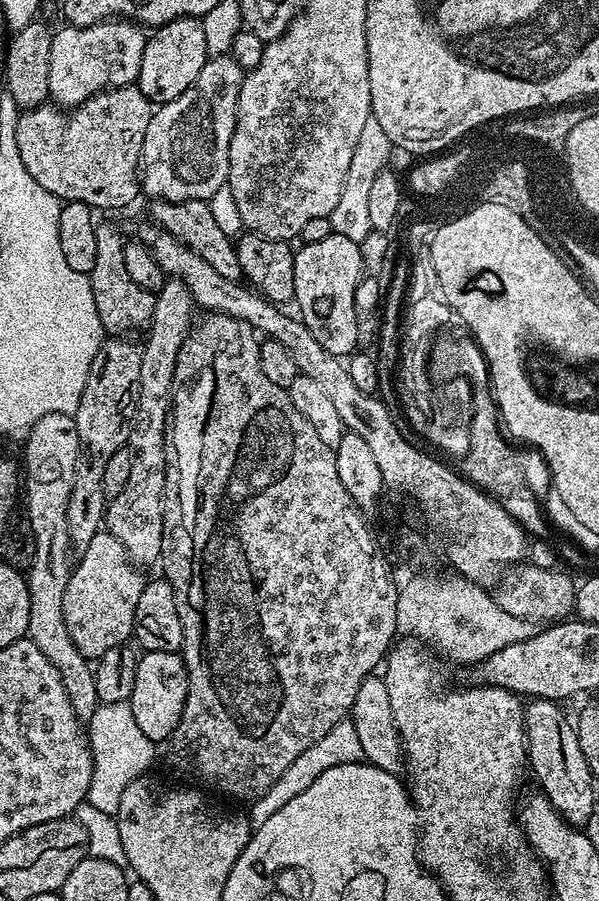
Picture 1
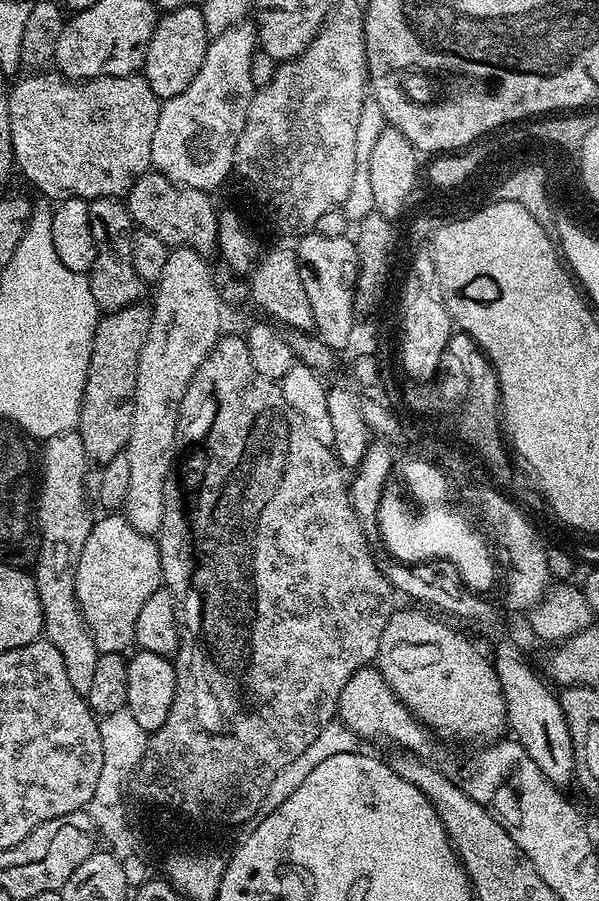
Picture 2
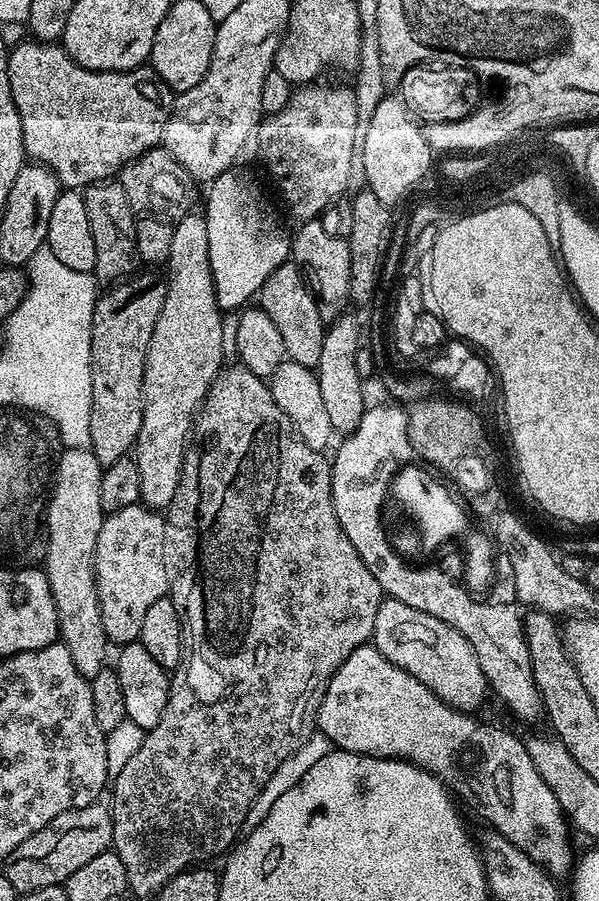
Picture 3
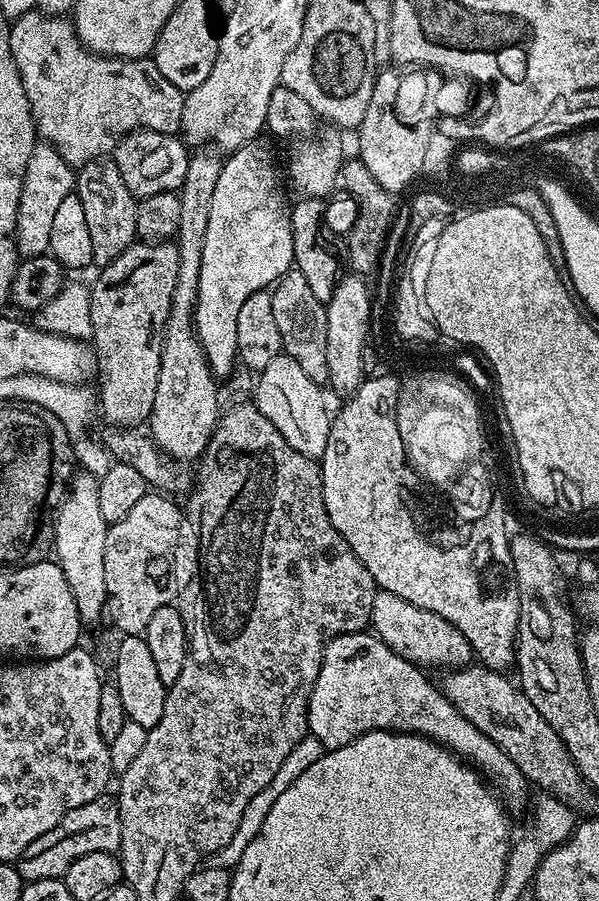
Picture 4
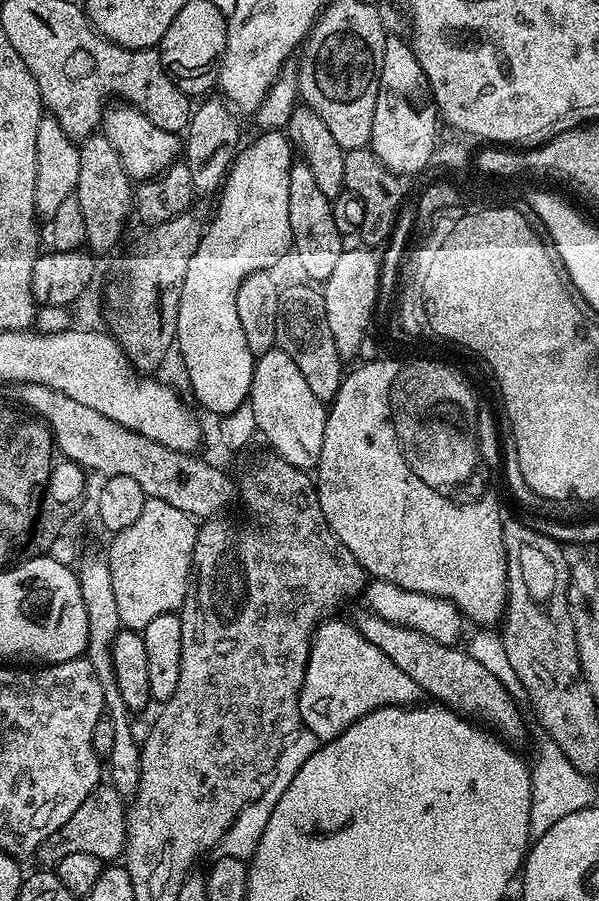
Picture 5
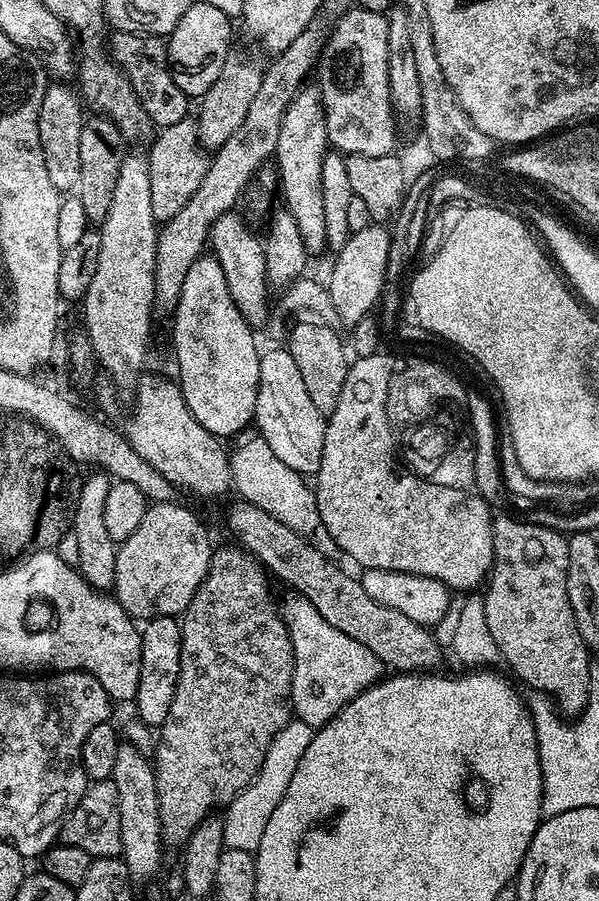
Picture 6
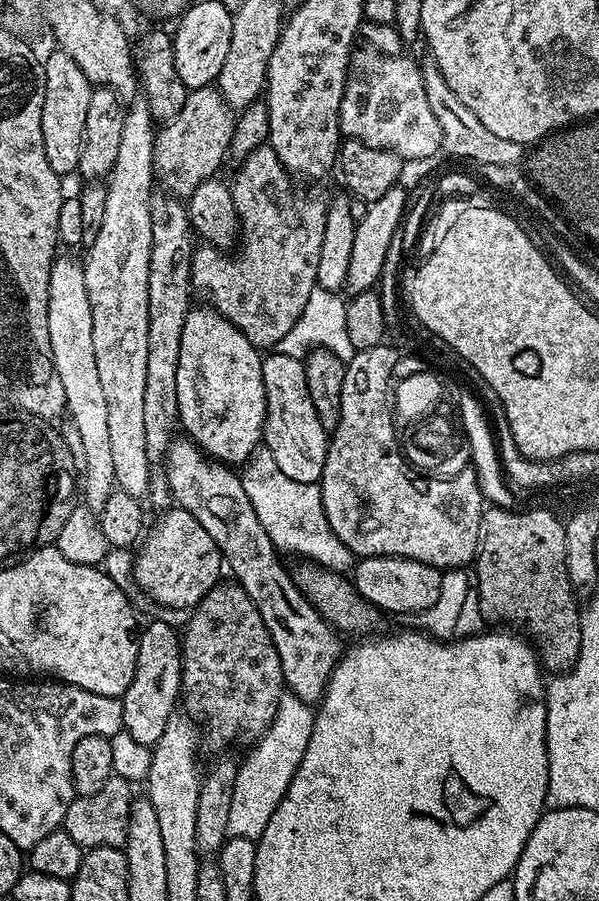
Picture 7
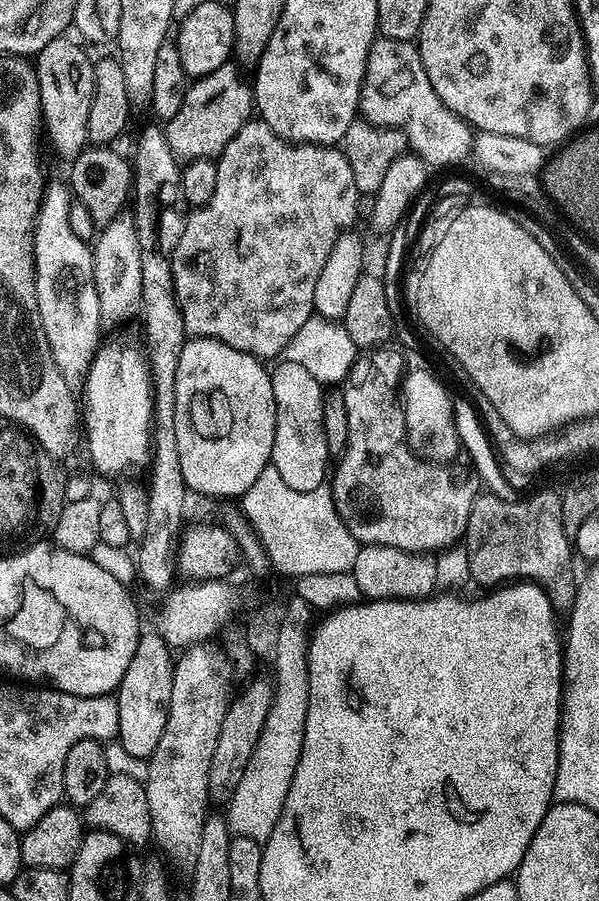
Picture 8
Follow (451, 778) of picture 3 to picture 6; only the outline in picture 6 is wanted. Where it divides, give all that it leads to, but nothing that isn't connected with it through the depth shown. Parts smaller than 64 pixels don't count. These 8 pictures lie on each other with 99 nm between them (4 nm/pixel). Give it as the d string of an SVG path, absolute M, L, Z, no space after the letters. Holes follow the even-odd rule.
M289 591L284 604L279 605L280 617L288 626L290 642L294 650L294 678L292 679L292 711L295 719L306 722L313 730L321 728L326 722L333 720L340 711L360 692L365 692L372 684L380 683L385 675L386 666L374 654L374 650L366 650L362 642L354 642L354 638L342 634L338 626L330 626L310 601L299 592Z

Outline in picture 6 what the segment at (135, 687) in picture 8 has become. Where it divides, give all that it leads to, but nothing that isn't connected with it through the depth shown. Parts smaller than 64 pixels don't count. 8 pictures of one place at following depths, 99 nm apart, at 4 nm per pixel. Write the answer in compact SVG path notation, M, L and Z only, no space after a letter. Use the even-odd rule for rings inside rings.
M155 616L143 625L140 634L142 646L142 670L138 674L138 694L134 701L135 715L149 728L159 729L166 722L166 714L170 714L170 702L174 702L174 694L178 686L178 674L182 662L181 621L174 616Z

